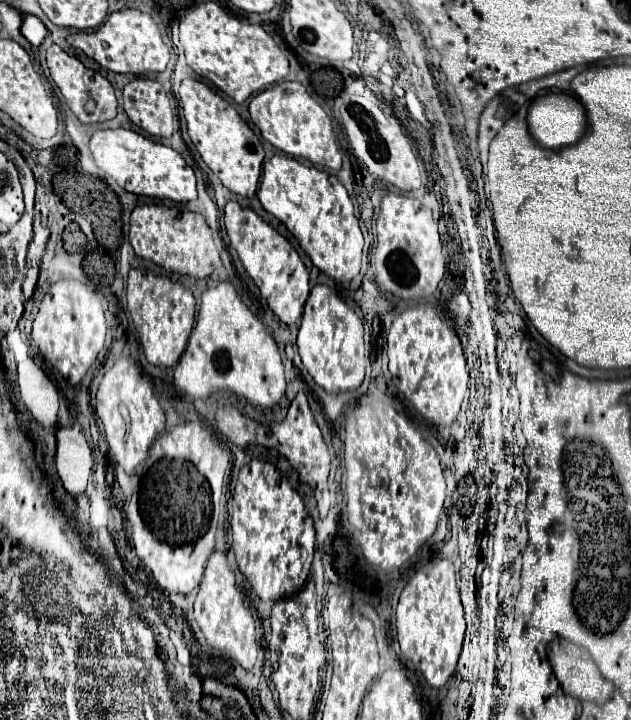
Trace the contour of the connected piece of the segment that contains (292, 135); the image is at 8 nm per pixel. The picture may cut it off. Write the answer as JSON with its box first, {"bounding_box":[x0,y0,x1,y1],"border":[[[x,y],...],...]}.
{"bounding_box":[250,80,342,170],"border":[[[286,80],[256,94],[250,102],[250,118],[258,126],[264,140],[268,140],[274,148],[292,154],[294,158],[306,158],[318,166],[340,170],[342,154],[336,144],[332,120],[300,82]]]}

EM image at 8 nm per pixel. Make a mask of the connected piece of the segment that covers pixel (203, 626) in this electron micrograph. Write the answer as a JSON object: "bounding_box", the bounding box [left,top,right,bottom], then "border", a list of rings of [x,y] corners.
{"bounding_box":[198,552,258,670],"border":[[[212,552],[212,556],[208,558],[206,572],[200,582],[198,592],[202,592],[202,598],[204,598],[198,622],[200,622],[200,630],[206,636],[206,642],[212,648],[220,650],[224,656],[236,660],[242,668],[250,670],[256,662],[256,650],[258,650],[256,648],[255,621],[252,612],[244,604],[244,600],[234,584],[234,572],[228,568],[224,552]]]}

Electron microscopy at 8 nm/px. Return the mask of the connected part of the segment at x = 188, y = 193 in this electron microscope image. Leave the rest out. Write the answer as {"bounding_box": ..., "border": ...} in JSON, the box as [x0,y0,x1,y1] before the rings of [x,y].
{"bounding_box":[90,130,196,202],"border":[[[96,130],[90,138],[90,152],[98,168],[110,174],[118,186],[132,194],[170,198],[176,202],[190,202],[196,198],[196,176],[184,158],[174,148],[136,134],[134,130]]]}

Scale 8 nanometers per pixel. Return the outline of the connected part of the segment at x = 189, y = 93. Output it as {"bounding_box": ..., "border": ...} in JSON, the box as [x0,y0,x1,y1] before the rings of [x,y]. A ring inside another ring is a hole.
{"bounding_box":[178,80,264,198],"border":[[[184,80],[178,88],[178,98],[188,122],[188,134],[196,144],[202,160],[222,180],[222,184],[244,198],[252,198],[258,190],[258,180],[264,162],[264,148],[250,126],[238,112],[200,80]]]}

